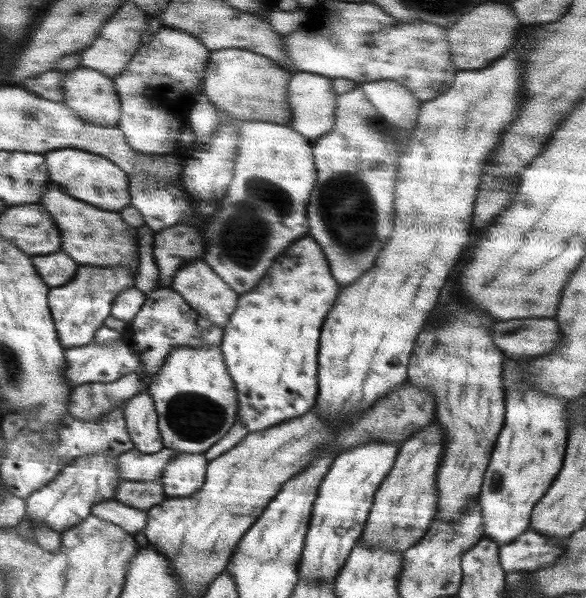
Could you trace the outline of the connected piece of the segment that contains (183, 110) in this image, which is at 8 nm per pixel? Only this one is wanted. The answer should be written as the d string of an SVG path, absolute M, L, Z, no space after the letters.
M164 28L153 36L150 42L142 43L121 72L114 78L122 102L121 122L116 125L126 136L126 144L138 154L158 154L173 152L183 148L178 138L184 125L189 124L188 98L198 96L204 88L206 67L209 66L210 50L201 40L190 33Z

